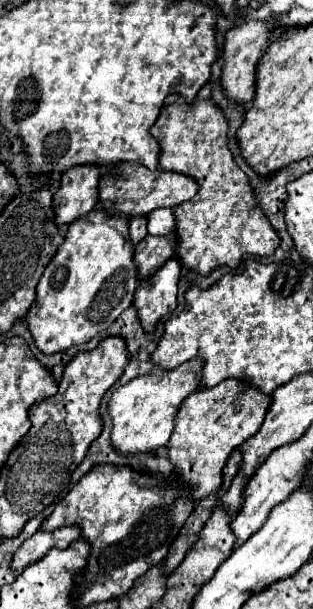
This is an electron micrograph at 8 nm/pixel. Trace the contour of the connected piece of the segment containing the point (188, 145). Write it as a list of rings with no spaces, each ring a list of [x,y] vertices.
[[[168,95],[150,133],[160,143],[160,167],[164,171],[188,175],[200,187],[190,201],[174,209],[174,257],[182,263],[182,267],[200,275],[210,275],[216,267],[222,265],[236,269],[244,255],[270,257],[276,251],[280,237],[256,205],[254,191],[246,175],[234,163],[226,139],[228,121],[210,99],[186,103],[180,95]]]

